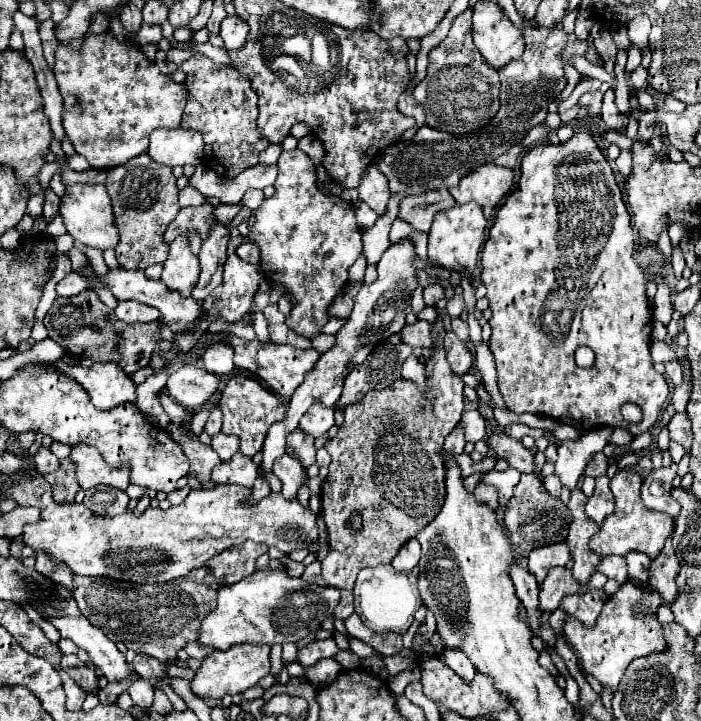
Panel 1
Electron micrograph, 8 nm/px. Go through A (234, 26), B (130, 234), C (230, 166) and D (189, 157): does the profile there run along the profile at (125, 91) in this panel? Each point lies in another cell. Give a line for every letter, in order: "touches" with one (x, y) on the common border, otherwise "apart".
A: apart
B: touches (127, 160)
C: touches (185, 103)
D: touches (157, 128)

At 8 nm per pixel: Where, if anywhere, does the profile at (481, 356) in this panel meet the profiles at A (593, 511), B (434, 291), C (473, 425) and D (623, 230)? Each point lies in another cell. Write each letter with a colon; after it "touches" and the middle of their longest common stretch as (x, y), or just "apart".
A: apart
B: apart
C: apart
D: touches (496, 375)

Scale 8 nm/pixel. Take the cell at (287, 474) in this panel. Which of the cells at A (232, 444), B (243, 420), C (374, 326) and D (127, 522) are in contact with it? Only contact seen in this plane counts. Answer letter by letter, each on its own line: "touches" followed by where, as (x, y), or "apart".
A: apart
B: apart
C: touches (277, 460)
D: touches (287, 497)

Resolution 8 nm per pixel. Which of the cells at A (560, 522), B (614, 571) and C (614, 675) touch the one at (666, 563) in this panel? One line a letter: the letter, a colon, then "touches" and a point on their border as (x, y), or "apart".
A: apart
B: apart
C: touches (657, 591)

